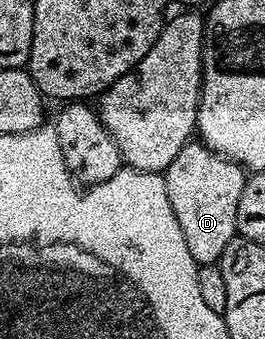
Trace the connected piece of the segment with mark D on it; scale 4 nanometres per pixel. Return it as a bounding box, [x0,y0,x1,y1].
[163,140,244,266]

